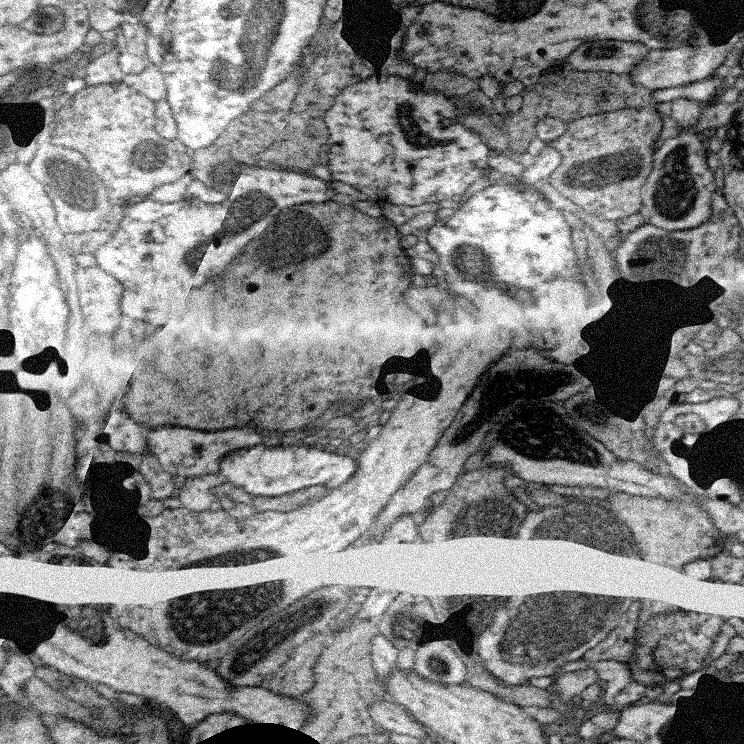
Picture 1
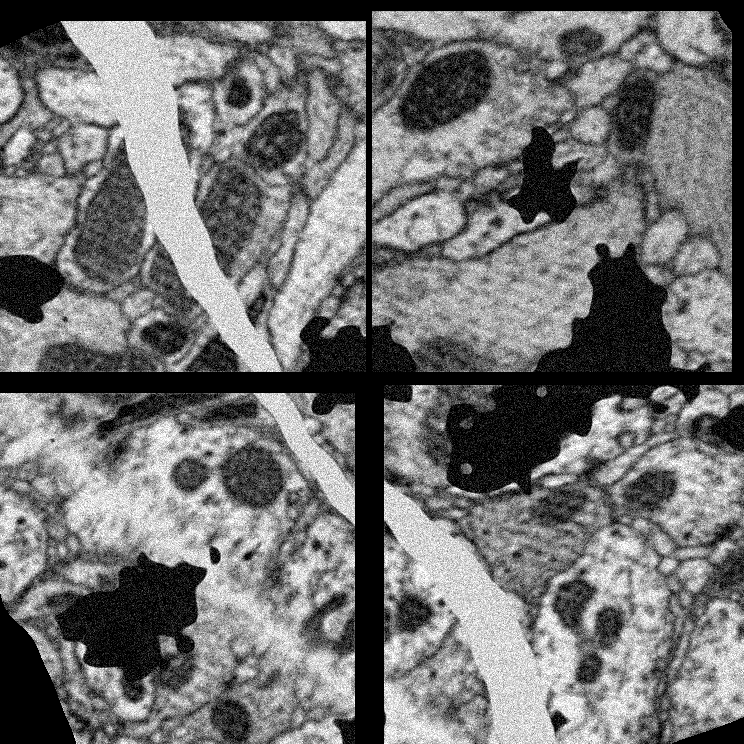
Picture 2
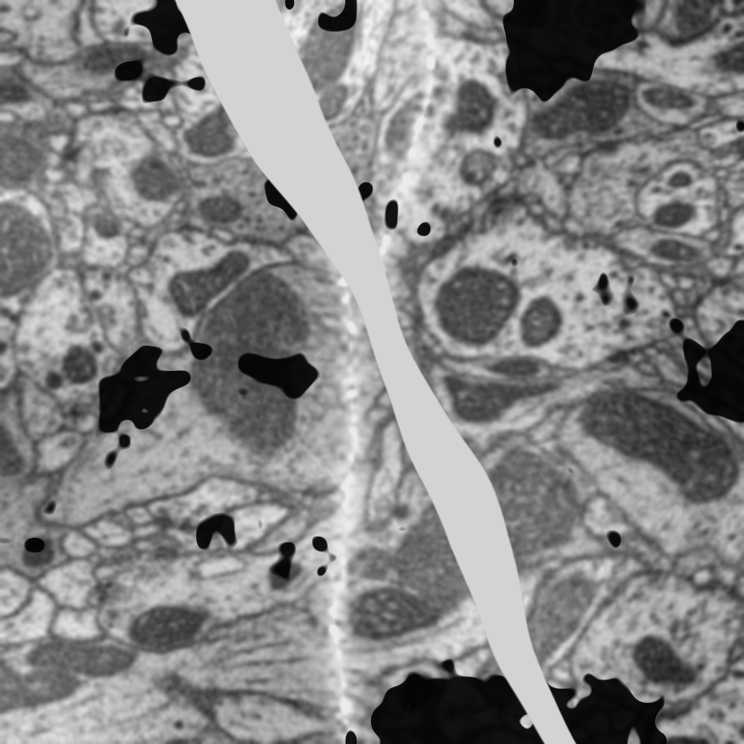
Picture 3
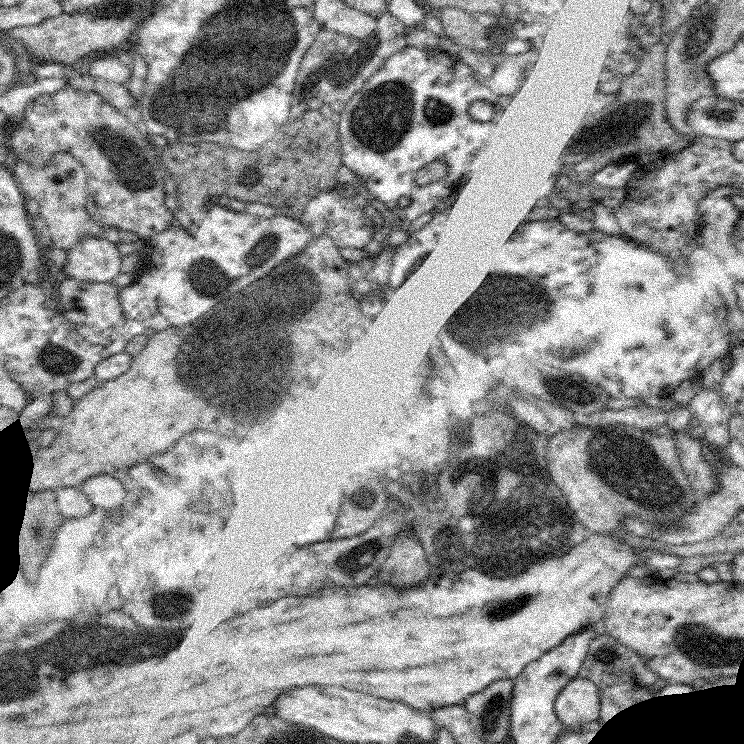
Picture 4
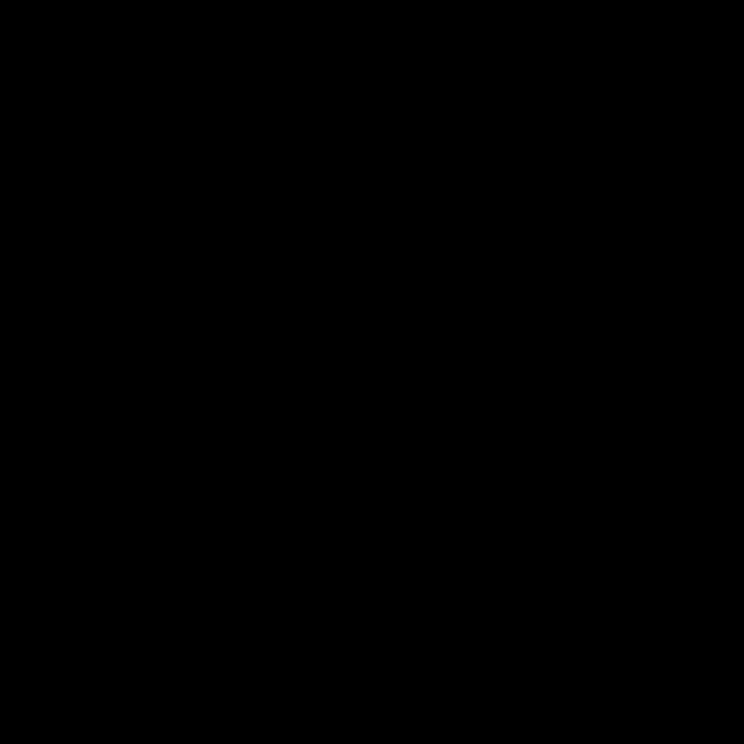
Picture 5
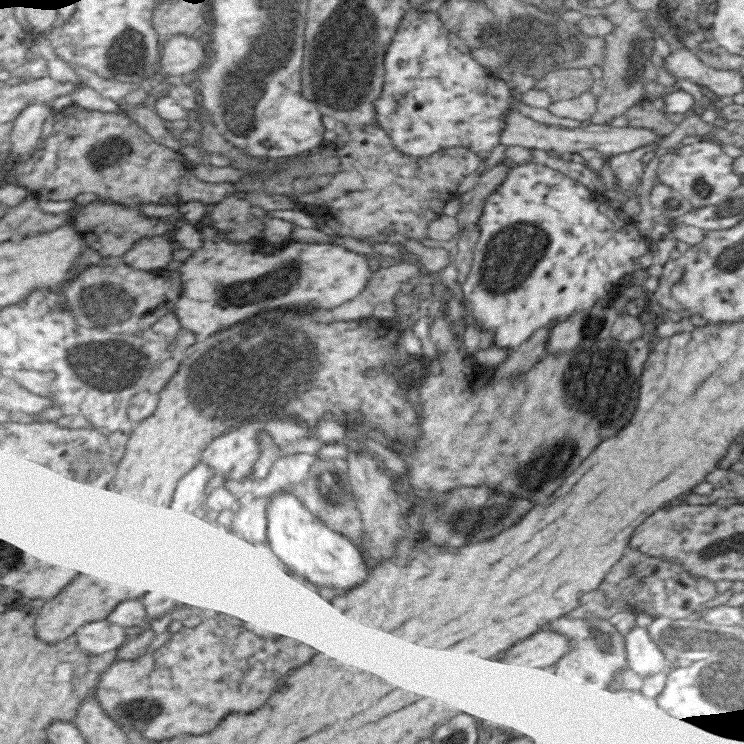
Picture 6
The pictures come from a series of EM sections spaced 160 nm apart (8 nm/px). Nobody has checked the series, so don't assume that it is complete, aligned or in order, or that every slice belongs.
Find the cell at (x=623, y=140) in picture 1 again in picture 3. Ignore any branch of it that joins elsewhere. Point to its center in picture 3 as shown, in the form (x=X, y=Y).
(x=603, y=193)

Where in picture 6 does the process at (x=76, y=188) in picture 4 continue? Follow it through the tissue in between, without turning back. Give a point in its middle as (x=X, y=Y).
(x=114, y=229)

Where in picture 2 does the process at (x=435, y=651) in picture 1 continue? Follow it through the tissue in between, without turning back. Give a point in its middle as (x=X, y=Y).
(x=240, y=92)

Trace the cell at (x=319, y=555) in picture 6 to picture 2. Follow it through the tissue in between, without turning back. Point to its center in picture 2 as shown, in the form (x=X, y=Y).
(x=432, y=217)

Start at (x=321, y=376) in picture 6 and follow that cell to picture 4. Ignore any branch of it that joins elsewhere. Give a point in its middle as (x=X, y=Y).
(x=294, y=352)

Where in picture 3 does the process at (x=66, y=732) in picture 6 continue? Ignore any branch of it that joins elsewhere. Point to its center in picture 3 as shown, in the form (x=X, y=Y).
(x=5, y=596)

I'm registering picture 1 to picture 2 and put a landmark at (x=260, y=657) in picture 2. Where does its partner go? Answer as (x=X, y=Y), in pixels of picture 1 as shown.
(x=549, y=137)

